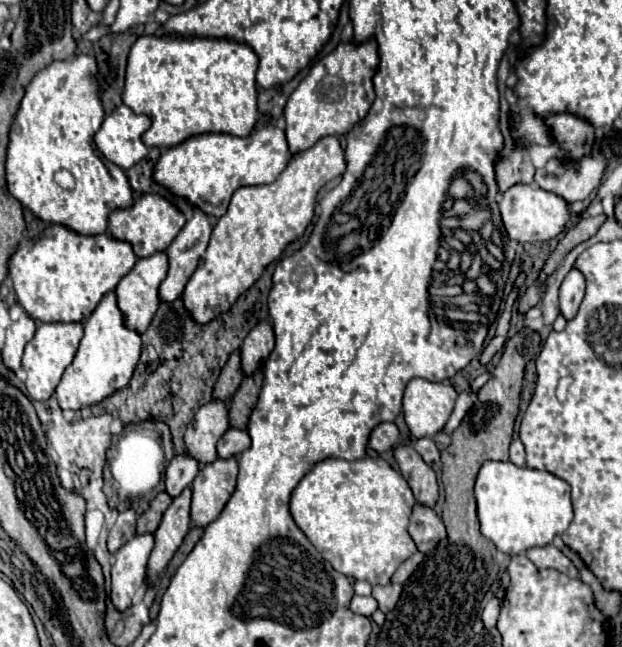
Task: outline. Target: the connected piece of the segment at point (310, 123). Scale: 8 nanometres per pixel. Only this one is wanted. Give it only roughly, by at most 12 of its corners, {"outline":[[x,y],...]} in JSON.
{"outline":[[340,43],[284,107],[292,155],[374,101],[376,43]]}

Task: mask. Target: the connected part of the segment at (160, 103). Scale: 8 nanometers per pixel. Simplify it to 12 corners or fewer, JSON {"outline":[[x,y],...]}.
{"outline":[[142,35],[122,99],[146,147],[248,137],[258,57]]}

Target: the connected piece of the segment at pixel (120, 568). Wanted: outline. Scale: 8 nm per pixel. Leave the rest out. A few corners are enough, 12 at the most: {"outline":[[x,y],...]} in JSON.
{"outline":[[134,535],[112,565],[110,601],[126,611],[144,585],[152,535]]}

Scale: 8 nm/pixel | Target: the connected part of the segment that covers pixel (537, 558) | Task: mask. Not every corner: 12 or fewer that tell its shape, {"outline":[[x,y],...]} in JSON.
{"outline":[[554,545],[532,547],[536,567],[578,577],[572,561]]}

